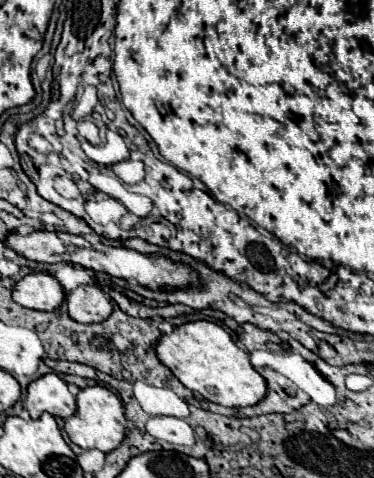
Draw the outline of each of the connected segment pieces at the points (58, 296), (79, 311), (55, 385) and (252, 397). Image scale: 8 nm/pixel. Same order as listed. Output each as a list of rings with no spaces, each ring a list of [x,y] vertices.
[[[32,272],[16,282],[12,298],[24,308],[52,312],[64,302],[64,292],[60,282],[46,272]]]
[[[78,286],[66,298],[68,314],[76,322],[102,322],[112,314],[112,300],[98,286]]]
[[[50,372],[30,382],[28,394],[26,394],[26,410],[34,420],[42,412],[68,418],[76,412],[76,398],[70,394],[64,380],[58,374]]]
[[[196,320],[176,326],[170,334],[162,334],[154,346],[158,360],[192,392],[204,400],[222,406],[252,406],[264,396],[264,378],[252,368],[248,352],[240,350],[230,334],[214,322]]]

